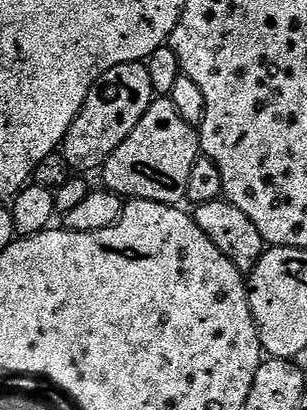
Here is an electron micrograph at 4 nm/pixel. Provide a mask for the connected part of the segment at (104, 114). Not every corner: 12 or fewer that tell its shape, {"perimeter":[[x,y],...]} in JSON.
{"perimeter":[[145,62],[94,82],[60,148],[97,172],[156,98]]}

